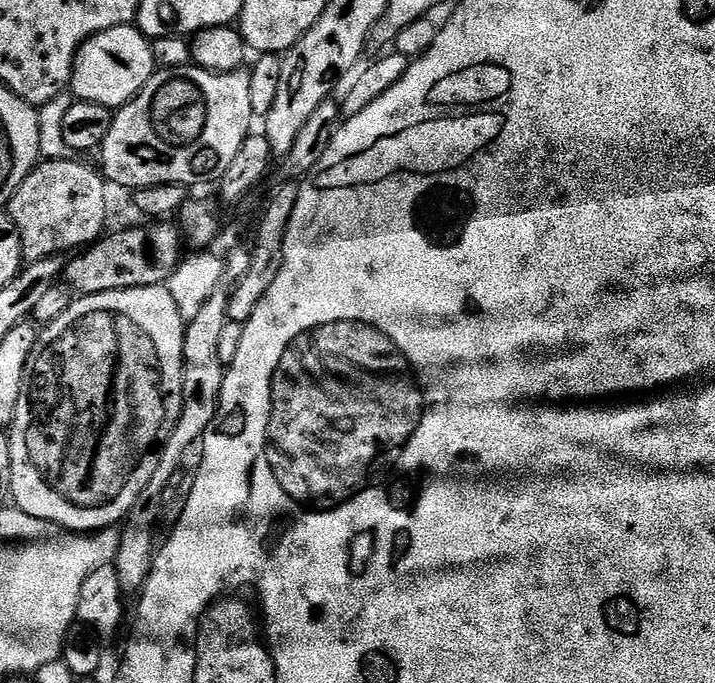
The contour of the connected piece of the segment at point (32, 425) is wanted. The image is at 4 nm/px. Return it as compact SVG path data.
M162 284L80 296L73 299L70 310L66 310L62 318L54 318L54 322L43 325L42 331L37 335L34 350L26 362L22 378L22 394L18 394L18 406L14 410L10 425L11 499L15 507L21 508L34 518L42 518L60 528L68 529L69 532L81 534L91 534L100 531L101 528L111 528L119 525L127 517L130 506L134 506L138 494L146 490L146 482L150 482L154 470L158 470L161 446L166 442L166 438L170 438L180 417L185 327L186 321L178 310L178 302L174 302L170 290Z

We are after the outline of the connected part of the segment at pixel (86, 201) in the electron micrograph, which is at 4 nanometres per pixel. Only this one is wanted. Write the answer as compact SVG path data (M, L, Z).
M83 159L37 163L13 194L10 215L20 235L25 261L68 254L95 244L105 235L104 223L108 220L108 196L104 193L106 180L97 169L96 173L90 165L80 160Z

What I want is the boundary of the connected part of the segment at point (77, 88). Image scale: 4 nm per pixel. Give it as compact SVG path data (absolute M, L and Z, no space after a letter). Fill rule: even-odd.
M132 24L114 26L94 34L76 51L70 92L77 101L85 100L119 110L136 97L155 71L157 67L149 37Z

